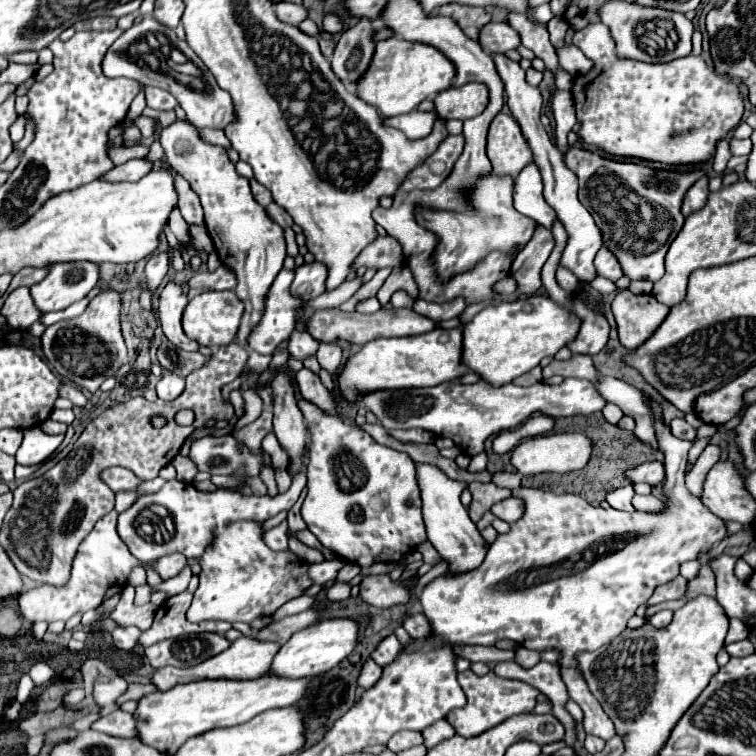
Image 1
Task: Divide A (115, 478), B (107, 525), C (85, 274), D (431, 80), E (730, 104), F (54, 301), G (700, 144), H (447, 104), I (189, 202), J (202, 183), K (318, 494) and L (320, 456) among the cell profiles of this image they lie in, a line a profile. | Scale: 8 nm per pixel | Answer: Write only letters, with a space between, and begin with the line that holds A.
A
B
C F
D
E G
H
I
J
K L

